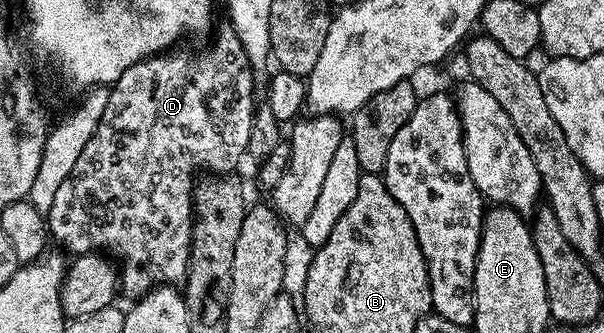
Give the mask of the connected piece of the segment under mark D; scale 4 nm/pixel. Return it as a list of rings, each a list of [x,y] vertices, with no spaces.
[[[222,24],[218,35],[214,38],[214,43],[207,50],[202,50],[199,54],[193,54],[190,50],[177,50],[155,54],[145,58],[142,62],[132,64],[109,87],[108,108],[104,108],[104,116],[100,116],[100,124],[92,140],[84,144],[84,152],[80,152],[72,172],[68,172],[64,184],[60,184],[60,189],[56,191],[56,196],[52,199],[52,208],[44,216],[49,237],[53,241],[55,238],[63,246],[61,249],[67,255],[105,252],[117,259],[120,263],[120,290],[123,295],[127,294],[130,300],[141,298],[155,286],[177,287],[185,283],[190,263],[192,228],[194,227],[194,183],[199,173],[197,170],[202,169],[202,172],[209,172],[214,176],[237,171],[238,161],[242,156],[244,158],[249,148],[249,129],[252,128],[256,107],[256,99],[254,100],[256,79],[248,56],[244,52],[244,46],[240,44],[240,36],[236,36],[236,32],[229,24]]]

